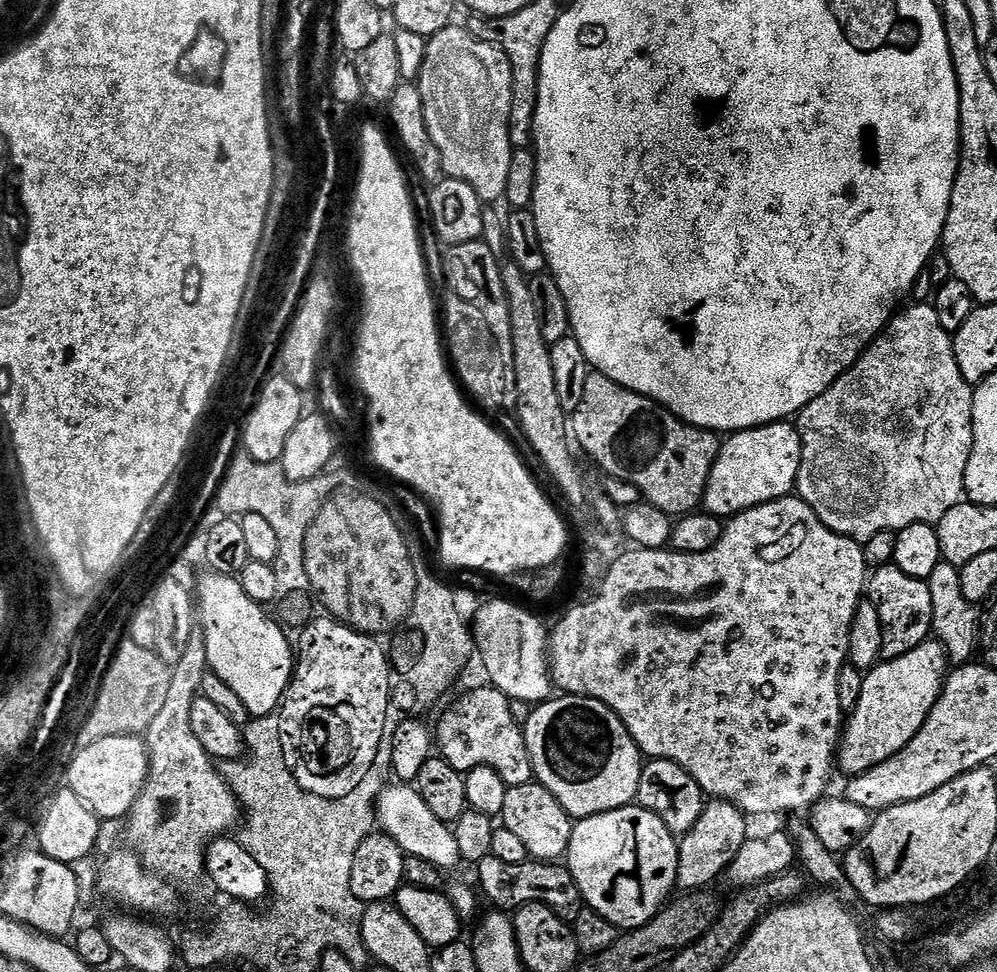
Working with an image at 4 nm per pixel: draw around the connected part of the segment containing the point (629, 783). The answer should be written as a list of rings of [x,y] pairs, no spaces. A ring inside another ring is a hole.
[[[557,695],[531,709],[528,721],[523,721],[524,744],[532,759],[535,779],[544,785],[550,794],[573,818],[602,814],[610,810],[629,807],[636,800],[640,781],[642,753],[626,726],[602,702],[585,696]]]

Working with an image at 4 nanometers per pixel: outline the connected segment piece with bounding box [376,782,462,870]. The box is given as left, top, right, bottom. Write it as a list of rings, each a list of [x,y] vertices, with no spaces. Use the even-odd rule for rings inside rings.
[[[396,782],[385,787],[376,800],[376,824],[385,836],[398,842],[405,856],[426,858],[426,862],[441,870],[461,867],[462,861],[458,854],[458,844],[454,842],[452,828],[440,820],[438,814],[430,810],[430,806],[426,806],[424,797],[415,787],[404,782]]]

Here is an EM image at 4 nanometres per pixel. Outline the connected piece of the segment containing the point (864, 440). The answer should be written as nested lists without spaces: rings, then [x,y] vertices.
[[[928,303],[906,308],[897,311],[892,321],[877,336],[875,342],[856,359],[853,368],[847,368],[821,396],[814,398],[814,402],[810,402],[798,414],[798,427],[802,438],[802,466],[798,470],[795,495],[808,503],[810,510],[814,510],[814,514],[818,514],[818,518],[826,527],[834,530],[839,536],[849,536],[851,540],[863,542],[874,538],[874,534],[897,533],[906,526],[915,524],[935,526],[954,505],[965,499],[966,462],[970,462],[970,450],[972,449],[972,394],[974,388],[968,383],[962,370],[958,370],[958,362],[952,349],[953,337],[946,330],[942,330],[935,307]]]

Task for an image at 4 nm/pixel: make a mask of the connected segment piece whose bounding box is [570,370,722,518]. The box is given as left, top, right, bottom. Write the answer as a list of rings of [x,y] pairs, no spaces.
[[[595,370],[589,371],[583,393],[582,402],[570,416],[570,432],[578,448],[580,443],[579,451],[584,451],[601,468],[604,476],[613,476],[623,484],[634,486],[647,503],[653,504],[668,516],[679,518],[697,511],[704,498],[710,470],[720,453],[721,437],[678,419],[670,409],[642,394],[618,386],[618,382]]]

